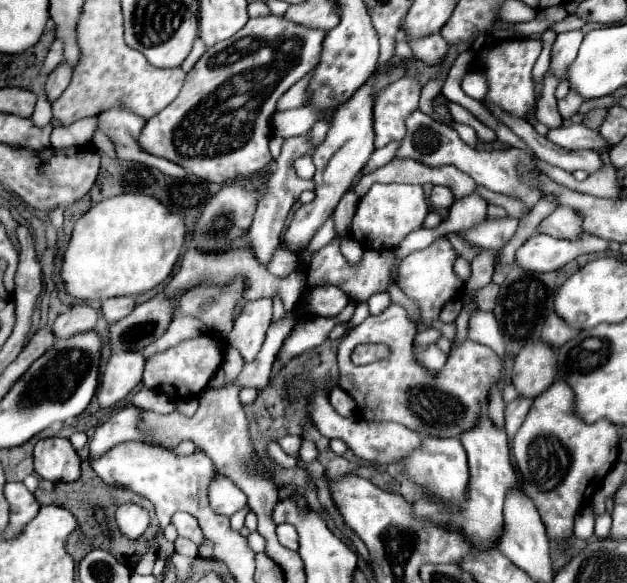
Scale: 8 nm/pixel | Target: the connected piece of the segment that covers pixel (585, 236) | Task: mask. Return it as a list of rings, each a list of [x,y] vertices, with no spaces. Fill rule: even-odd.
[[[582,233],[578,241],[556,239],[550,235],[532,235],[516,251],[516,263],[522,269],[546,273],[546,271],[556,271],[564,267],[566,263],[574,261],[584,253],[598,253],[606,249],[608,249],[608,243],[590,233]]]

